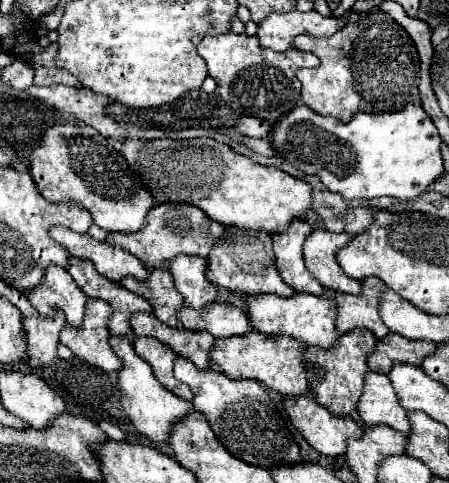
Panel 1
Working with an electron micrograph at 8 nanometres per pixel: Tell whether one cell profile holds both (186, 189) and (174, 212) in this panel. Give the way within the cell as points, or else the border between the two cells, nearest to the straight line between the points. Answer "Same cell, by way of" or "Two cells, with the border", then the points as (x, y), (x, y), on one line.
Two cells, with the border (155, 204), (176, 202), (194, 205), (194, 207), (199, 207), (206, 215), (209, 215), (210, 219), (225, 226)

